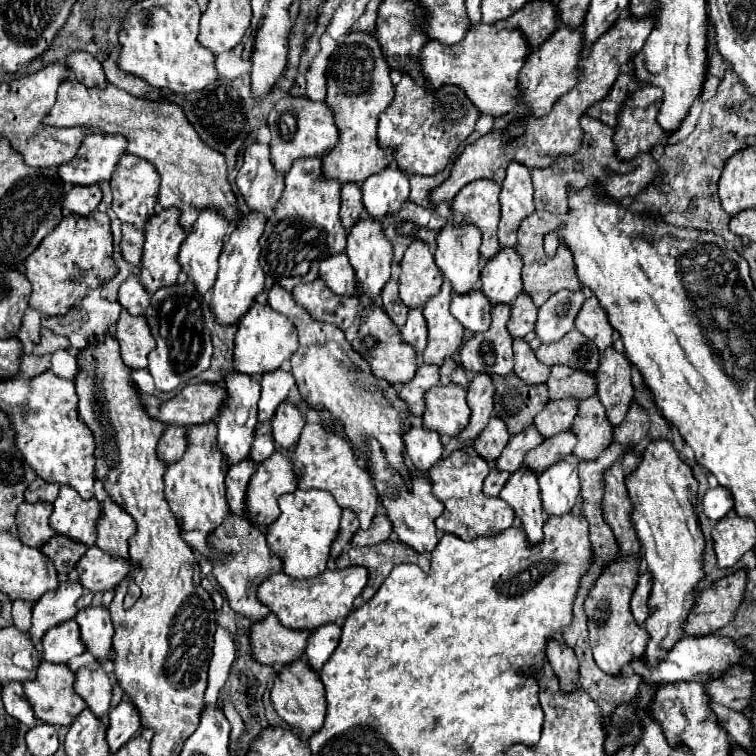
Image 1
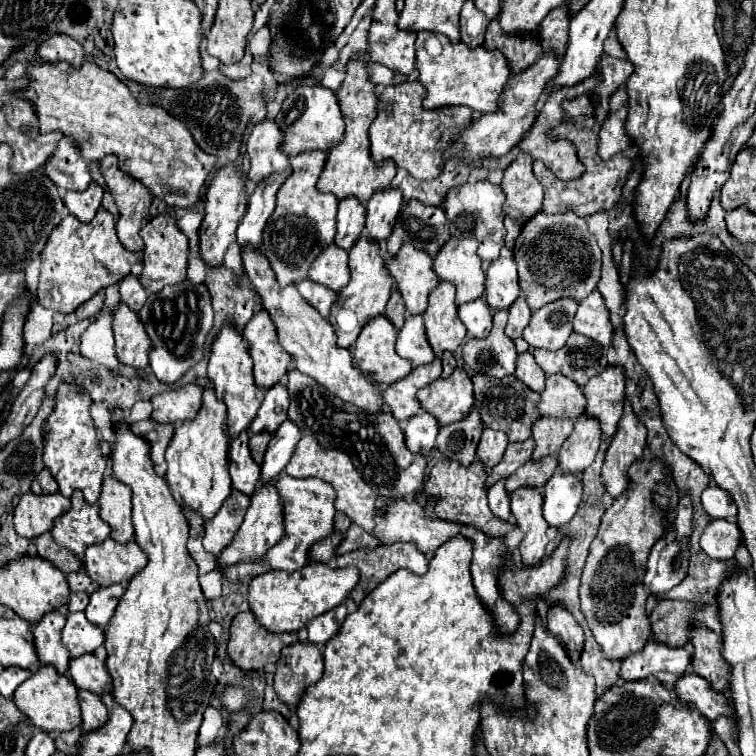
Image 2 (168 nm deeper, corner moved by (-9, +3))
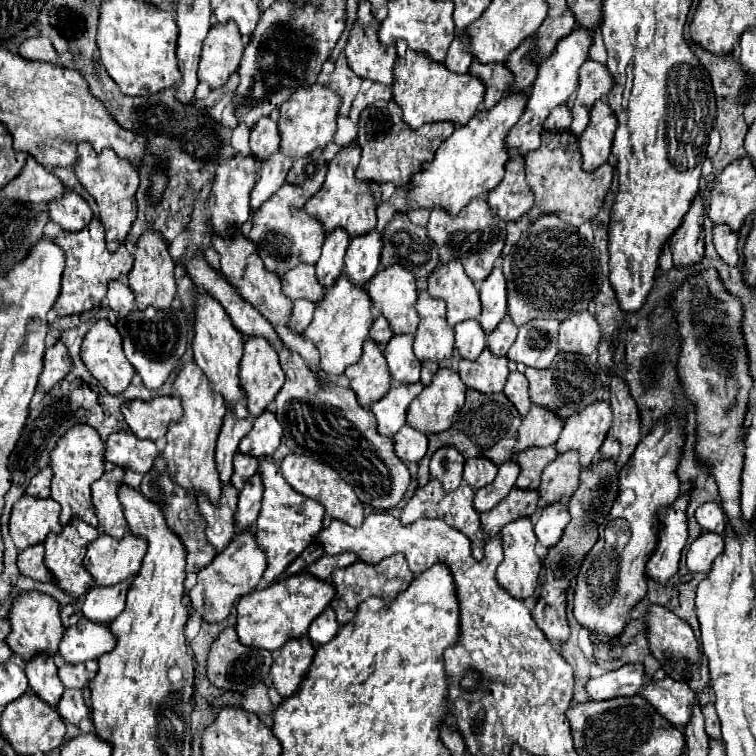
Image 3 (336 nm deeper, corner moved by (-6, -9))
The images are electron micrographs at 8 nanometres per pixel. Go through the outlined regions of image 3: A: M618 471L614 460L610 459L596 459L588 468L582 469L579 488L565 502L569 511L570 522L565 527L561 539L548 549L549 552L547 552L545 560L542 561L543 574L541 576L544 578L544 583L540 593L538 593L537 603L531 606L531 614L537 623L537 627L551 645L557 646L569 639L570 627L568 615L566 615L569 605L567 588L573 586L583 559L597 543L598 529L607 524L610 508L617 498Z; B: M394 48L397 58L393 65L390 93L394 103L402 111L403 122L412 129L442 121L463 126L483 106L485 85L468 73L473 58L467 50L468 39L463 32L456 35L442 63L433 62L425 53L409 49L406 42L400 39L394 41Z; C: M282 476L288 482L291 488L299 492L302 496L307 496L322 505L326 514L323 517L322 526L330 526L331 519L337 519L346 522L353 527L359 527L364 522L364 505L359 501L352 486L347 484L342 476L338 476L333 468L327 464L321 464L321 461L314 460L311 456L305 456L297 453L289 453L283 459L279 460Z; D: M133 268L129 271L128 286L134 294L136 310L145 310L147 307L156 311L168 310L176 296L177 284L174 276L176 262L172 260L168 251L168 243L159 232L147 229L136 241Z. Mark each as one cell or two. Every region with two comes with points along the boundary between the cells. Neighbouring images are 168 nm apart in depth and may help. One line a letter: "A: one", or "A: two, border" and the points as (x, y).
A: one
B: two, border (442, 62), (446, 69), (455, 73), (467, 73)
C: one
D: one

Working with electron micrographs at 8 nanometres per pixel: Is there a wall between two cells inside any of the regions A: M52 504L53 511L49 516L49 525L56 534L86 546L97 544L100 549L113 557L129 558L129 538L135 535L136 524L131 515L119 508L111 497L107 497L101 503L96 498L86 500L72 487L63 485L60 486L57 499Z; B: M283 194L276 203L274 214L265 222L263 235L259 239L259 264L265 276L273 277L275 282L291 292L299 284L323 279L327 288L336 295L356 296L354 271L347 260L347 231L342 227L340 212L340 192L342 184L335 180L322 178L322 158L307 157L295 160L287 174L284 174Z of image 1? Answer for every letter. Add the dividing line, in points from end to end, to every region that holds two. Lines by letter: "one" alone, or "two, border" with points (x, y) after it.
A: two, border (100, 503), (99, 516), (95, 521), (96, 543)
B: two, border (343, 252), (324, 257), (318, 263), (318, 278)

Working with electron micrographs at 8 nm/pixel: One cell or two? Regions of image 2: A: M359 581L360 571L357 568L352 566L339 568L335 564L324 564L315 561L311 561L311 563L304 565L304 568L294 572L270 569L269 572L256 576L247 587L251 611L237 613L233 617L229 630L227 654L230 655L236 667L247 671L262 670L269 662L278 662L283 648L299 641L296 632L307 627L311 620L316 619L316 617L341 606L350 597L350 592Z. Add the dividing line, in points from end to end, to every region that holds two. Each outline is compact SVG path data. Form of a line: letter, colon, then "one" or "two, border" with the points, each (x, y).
A: two, border (251, 610), (258, 622), (268, 629), (278, 632), (295, 632)

